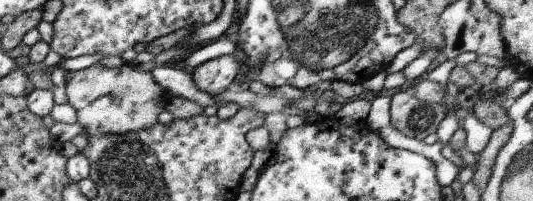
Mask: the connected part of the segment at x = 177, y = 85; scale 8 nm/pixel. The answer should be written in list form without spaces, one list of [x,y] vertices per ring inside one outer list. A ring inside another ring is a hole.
[[[160,65],[160,67],[154,67],[149,73],[157,85],[162,86],[170,96],[182,97],[186,101],[199,103],[203,107],[209,104],[214,105],[216,108],[224,105],[224,103],[218,103],[211,99],[208,94],[200,91],[194,85],[191,76],[177,65]]]

